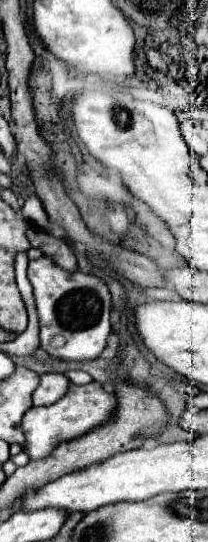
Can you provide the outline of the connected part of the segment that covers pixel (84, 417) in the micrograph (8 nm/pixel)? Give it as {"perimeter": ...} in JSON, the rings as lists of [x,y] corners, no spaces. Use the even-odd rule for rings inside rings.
{"perimeter":[[[89,382],[85,386],[69,386],[69,392],[57,400],[51,406],[33,406],[27,410],[27,414],[23,416],[21,428],[25,434],[25,444],[23,444],[23,452],[31,458],[31,460],[41,460],[47,458],[55,446],[75,440],[91,430],[95,430],[97,426],[103,426],[105,422],[111,420],[111,416],[117,410],[117,398],[103,390],[103,386],[99,382]]]}

